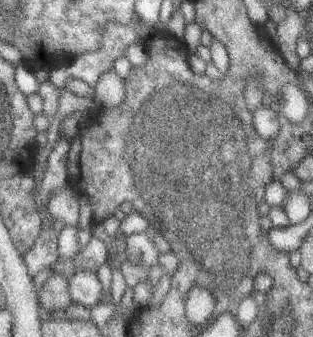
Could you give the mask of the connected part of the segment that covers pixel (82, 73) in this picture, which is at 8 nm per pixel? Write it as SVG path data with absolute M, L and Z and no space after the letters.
M107 22L94 51L50 67L47 81L60 88L68 79L81 80L94 89L99 76L112 69L113 61L122 56L125 47L135 43L139 38L131 26Z

